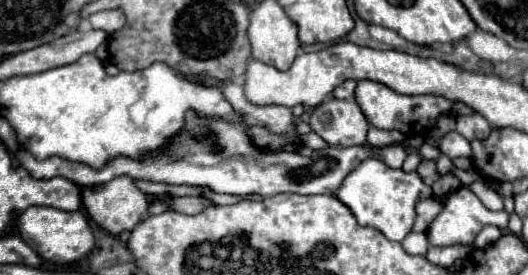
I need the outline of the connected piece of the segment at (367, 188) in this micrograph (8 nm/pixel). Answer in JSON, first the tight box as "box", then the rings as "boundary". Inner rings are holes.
{"box":[336,158,432,242],"boundary":[[[366,158],[354,168],[342,182],[336,196],[352,210],[360,226],[372,226],[380,230],[388,240],[402,242],[402,238],[412,230],[416,220],[416,202],[430,198],[432,188],[422,182],[416,172],[392,170],[376,158]]]}

